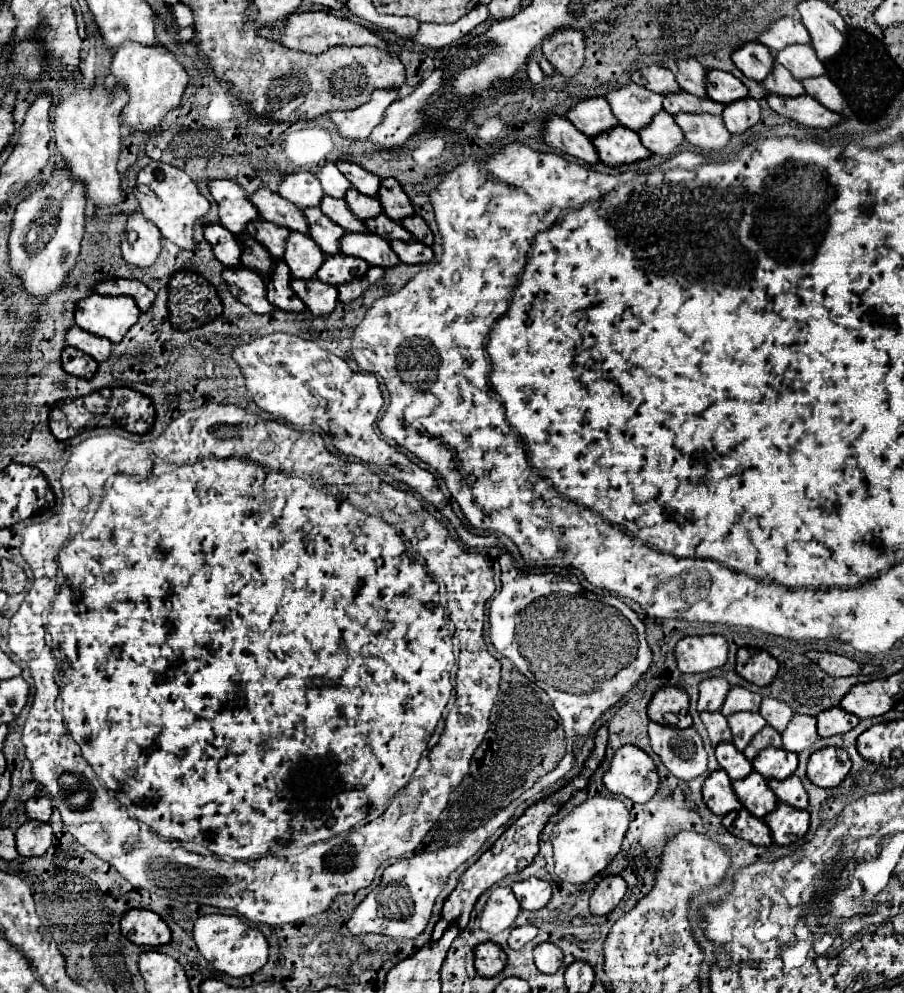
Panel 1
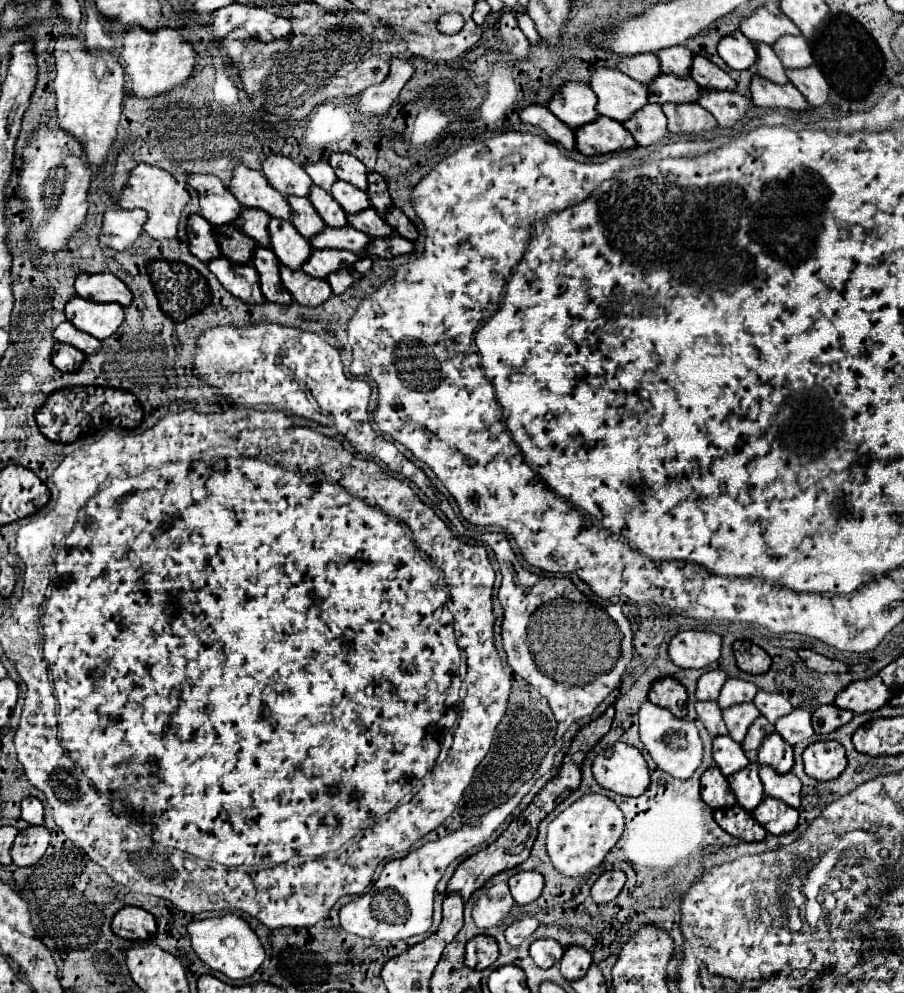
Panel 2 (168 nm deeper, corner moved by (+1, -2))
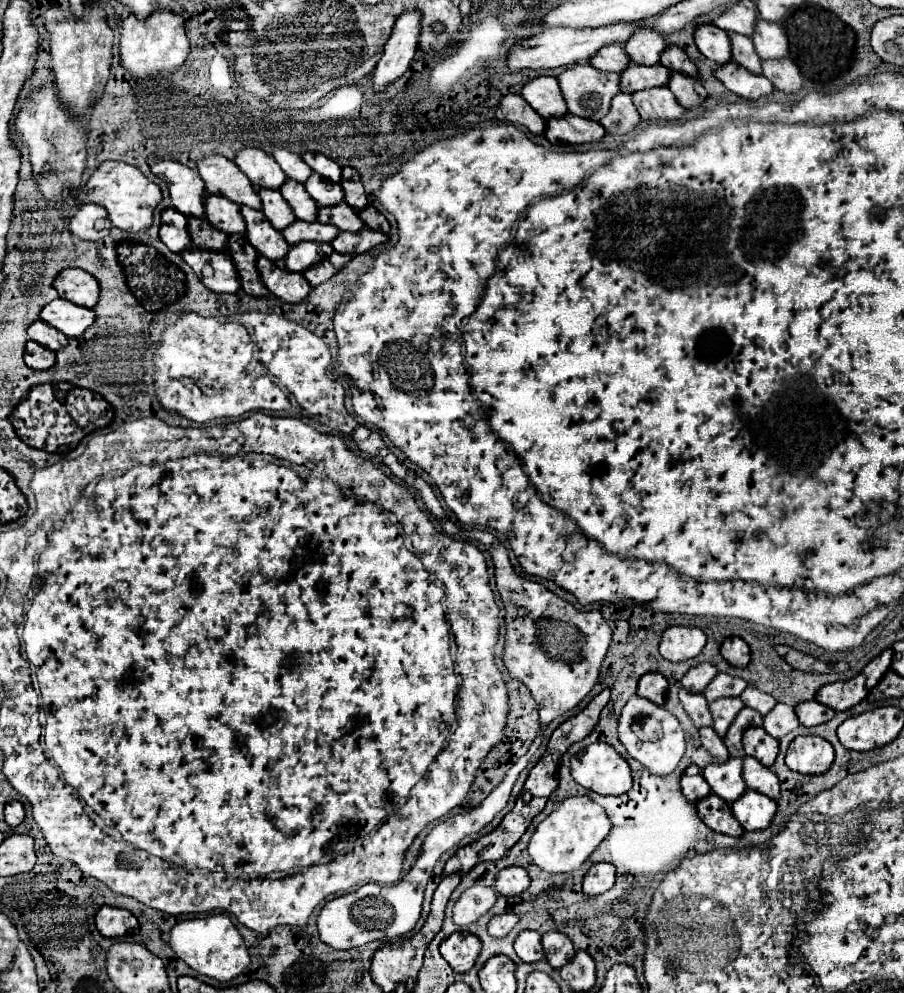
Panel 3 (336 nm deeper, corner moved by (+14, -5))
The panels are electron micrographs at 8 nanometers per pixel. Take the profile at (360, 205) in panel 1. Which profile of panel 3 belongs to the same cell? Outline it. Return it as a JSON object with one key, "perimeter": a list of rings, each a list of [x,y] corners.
{"perimeter":[[[313,172],[307,182],[305,182],[305,190],[309,192],[309,196],[319,204],[319,206],[329,206],[329,204],[339,204],[343,202],[343,192],[339,184],[333,184],[331,180],[325,180],[323,176],[317,176],[317,172]]]}

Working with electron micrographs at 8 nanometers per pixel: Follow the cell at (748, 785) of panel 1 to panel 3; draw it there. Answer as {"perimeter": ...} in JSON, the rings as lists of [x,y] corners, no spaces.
{"perimeter":[[[729,758],[723,764],[707,764],[703,776],[711,790],[729,804],[745,792],[745,782],[741,780],[741,758]]]}

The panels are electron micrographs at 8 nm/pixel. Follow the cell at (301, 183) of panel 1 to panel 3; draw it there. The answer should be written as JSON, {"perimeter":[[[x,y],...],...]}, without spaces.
{"perimeter":[[[243,148],[241,152],[235,154],[233,162],[241,168],[241,172],[251,180],[253,186],[257,188],[271,188],[279,190],[281,182],[287,180],[285,172],[281,172],[279,164],[261,148]]]}

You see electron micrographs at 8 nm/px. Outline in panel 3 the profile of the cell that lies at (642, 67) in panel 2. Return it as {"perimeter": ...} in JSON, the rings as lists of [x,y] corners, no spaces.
{"perimeter":[[[609,44],[605,48],[601,48],[595,56],[591,56],[591,66],[595,66],[597,70],[603,72],[621,72],[623,68],[627,68],[627,64],[631,62],[629,56],[625,56],[625,50],[621,48],[621,44]]]}

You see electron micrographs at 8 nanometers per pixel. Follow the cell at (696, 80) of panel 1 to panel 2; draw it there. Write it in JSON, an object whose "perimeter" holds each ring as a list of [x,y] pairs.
{"perimeter":[[[678,45],[678,47],[670,47],[670,49],[660,49],[658,55],[660,55],[662,73],[682,77],[682,79],[690,77],[694,55],[686,47]]]}

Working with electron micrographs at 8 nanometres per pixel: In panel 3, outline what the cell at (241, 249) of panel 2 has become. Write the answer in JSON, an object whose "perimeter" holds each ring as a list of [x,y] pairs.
{"perimeter":[[[189,218],[187,220],[187,230],[189,230],[189,236],[191,236],[191,242],[199,248],[211,248],[211,250],[217,250],[217,252],[223,252],[225,250],[225,244],[227,244],[227,234],[213,228],[205,218]]]}

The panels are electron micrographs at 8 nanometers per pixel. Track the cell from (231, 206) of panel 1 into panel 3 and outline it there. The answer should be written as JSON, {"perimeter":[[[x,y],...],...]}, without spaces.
{"perimeter":[[[149,156],[147,162],[151,172],[167,182],[169,196],[177,212],[185,216],[205,216],[205,186],[195,170],[171,158]]]}

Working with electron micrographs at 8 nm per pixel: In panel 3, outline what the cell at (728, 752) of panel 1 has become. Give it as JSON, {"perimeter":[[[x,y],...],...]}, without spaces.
{"perimeter":[[[709,726],[699,728],[699,736],[701,736],[703,746],[713,754],[713,760],[715,760],[715,762],[725,762],[725,760],[729,760],[727,748],[725,748],[723,740],[717,736],[717,732],[713,732],[713,728],[709,728]]]}

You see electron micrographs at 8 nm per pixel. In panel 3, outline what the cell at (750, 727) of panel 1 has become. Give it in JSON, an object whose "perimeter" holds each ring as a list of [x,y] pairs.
{"perimeter":[[[719,698],[709,702],[709,710],[713,714],[713,728],[721,738],[725,736],[727,728],[731,726],[741,708],[743,708],[741,698]]]}

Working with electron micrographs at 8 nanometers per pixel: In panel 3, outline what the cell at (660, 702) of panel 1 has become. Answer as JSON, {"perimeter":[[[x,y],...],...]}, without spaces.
{"perimeter":[[[649,672],[639,680],[637,694],[649,698],[651,702],[655,702],[659,706],[663,706],[665,704],[665,696],[667,696],[667,688],[669,688],[669,684],[659,672]]]}

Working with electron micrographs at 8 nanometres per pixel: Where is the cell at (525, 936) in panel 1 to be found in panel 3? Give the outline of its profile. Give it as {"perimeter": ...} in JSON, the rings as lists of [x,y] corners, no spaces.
{"perimeter":[[[497,914],[489,922],[489,934],[495,938],[503,938],[511,932],[511,928],[517,924],[519,916],[517,914]]]}

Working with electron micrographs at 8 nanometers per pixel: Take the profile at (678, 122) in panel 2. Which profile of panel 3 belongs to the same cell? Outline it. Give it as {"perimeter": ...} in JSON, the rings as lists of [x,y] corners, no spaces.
{"perimeter":[[[657,86],[641,92],[633,92],[633,104],[641,120],[677,120],[683,116],[683,108],[677,104],[675,96],[669,92],[667,86]]]}

